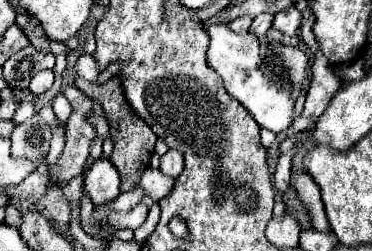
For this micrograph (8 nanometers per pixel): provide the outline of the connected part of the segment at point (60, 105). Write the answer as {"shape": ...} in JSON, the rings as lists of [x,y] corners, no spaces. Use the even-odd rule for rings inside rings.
{"shape":[[[57,95],[57,97],[53,99],[53,111],[55,111],[55,115],[57,115],[59,123],[65,123],[65,121],[69,119],[69,113],[71,113],[71,105],[67,103],[67,99],[65,99],[63,95]]]}

